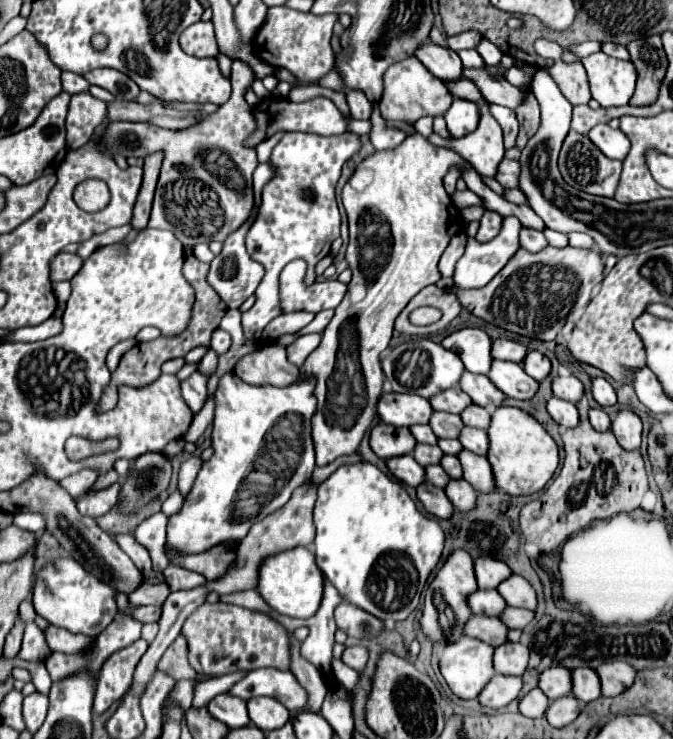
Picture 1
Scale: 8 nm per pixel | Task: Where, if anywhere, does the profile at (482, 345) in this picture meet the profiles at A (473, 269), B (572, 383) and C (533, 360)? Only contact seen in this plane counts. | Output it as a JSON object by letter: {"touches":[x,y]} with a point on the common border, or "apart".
{"A":"apart","B":"apart","C":"apart"}

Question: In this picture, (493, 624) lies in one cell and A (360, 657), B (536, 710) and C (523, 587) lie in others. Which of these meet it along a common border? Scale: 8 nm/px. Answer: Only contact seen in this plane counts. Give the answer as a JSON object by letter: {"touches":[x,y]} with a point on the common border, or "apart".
{"A":"apart","B":"apart","C":"apart"}

